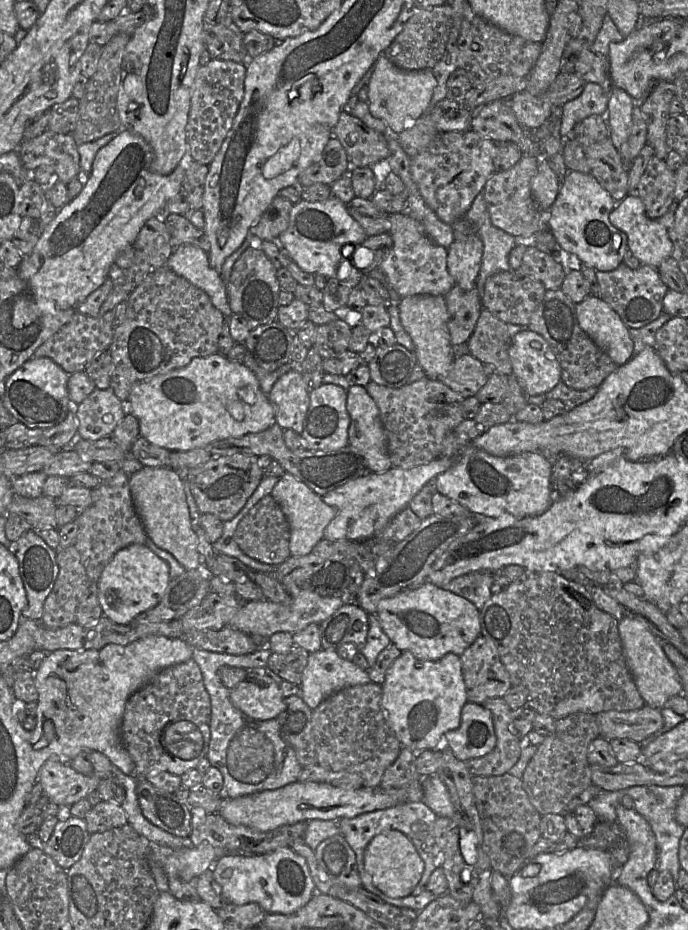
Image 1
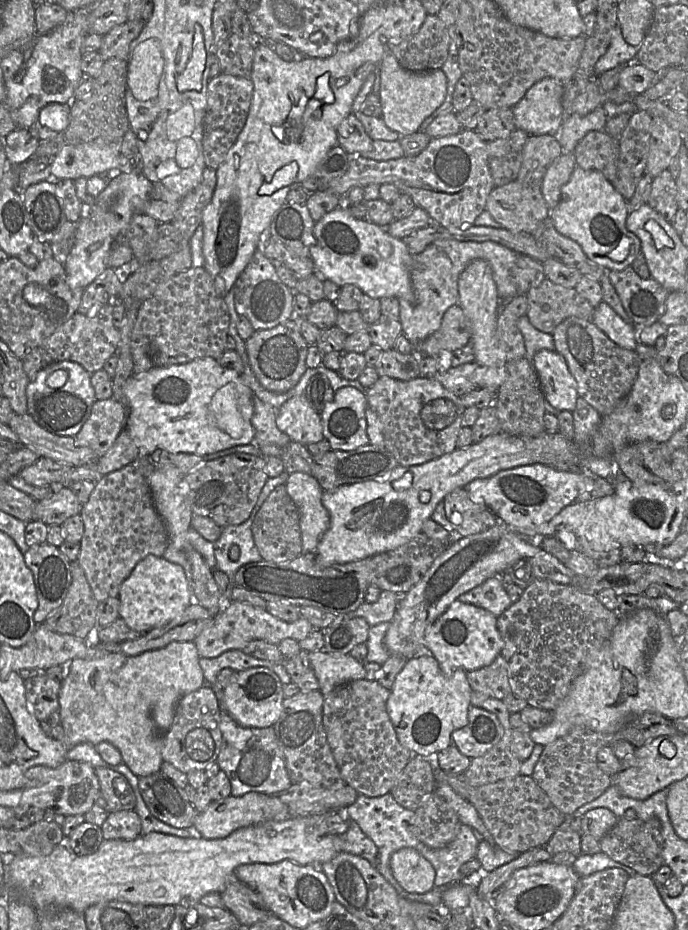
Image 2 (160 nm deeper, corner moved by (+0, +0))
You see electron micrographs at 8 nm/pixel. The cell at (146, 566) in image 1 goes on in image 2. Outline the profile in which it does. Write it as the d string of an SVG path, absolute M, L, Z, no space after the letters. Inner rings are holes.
M155 555L146 556L135 566L122 583L118 599L120 618L138 632L168 624L195 602L183 567Z

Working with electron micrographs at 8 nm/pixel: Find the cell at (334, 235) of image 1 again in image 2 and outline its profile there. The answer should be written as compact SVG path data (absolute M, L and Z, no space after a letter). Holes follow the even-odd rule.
M352 188L344 197L339 198L336 209L315 222L315 243L310 248L310 255L316 270L341 287L355 285L375 299L396 297L413 302L411 272L414 255L402 239L392 237L384 228L372 222L355 219L349 213L351 205L362 201L363 188Z

